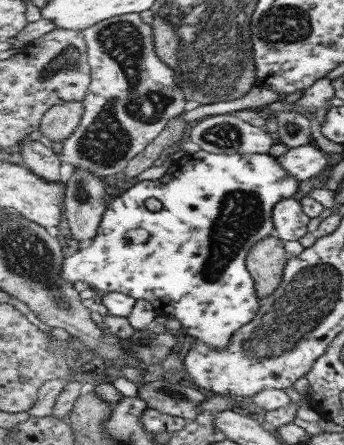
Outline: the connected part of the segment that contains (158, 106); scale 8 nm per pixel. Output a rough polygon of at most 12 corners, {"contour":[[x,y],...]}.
{"contour":[[140,16],[84,31],[92,88],[61,160],[104,178],[185,112]]}

